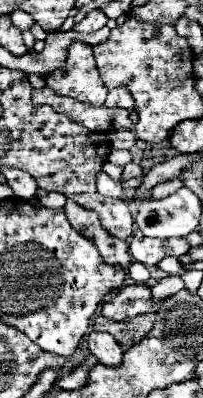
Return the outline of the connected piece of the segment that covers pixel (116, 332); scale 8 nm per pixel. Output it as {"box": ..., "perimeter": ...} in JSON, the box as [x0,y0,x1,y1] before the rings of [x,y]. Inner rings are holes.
{"box":[93,313,155,349],"perimeter":[[[147,313],[147,315],[137,315],[135,319],[129,319],[129,321],[121,321],[121,323],[115,323],[115,321],[109,321],[105,319],[103,315],[99,315],[93,323],[93,331],[105,331],[105,333],[111,333],[115,337],[115,341],[127,349],[127,347],[133,347],[135,343],[139,343],[143,339],[143,335],[147,331],[151,331],[155,323],[155,313]]]}

